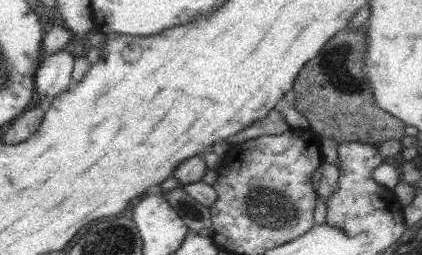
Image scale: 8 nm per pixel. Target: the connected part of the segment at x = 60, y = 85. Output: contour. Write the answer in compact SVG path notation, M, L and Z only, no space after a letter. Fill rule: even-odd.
M65 49L43 55L35 73L34 86L45 102L71 87L74 61L74 55Z

